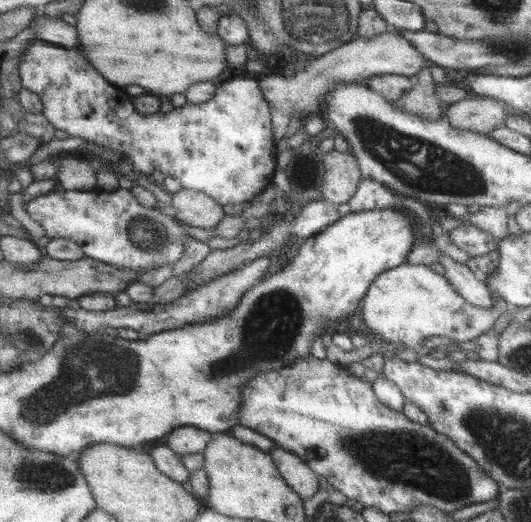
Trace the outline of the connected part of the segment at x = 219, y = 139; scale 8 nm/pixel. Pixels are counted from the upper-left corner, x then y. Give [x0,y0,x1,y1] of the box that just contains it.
[21,39,278,204]

